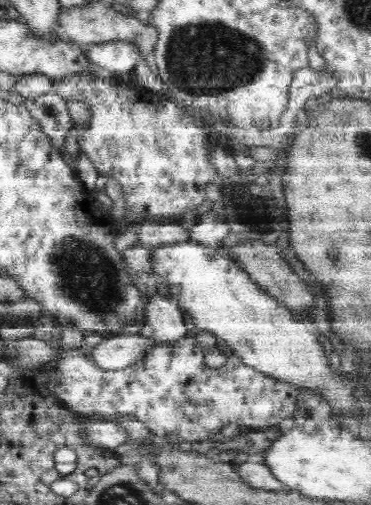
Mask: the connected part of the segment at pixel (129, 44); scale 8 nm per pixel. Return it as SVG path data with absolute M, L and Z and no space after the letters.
M129 38L88 44L84 49L102 77L107 76L109 72L133 71L141 57L137 42Z

